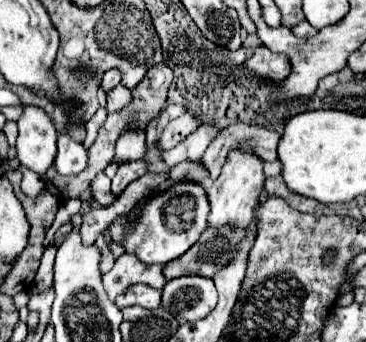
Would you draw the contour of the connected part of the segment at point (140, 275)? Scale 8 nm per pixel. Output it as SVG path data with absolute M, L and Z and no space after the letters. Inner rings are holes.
M123 254L117 258L113 270L103 274L103 284L111 300L115 300L117 292L115 290L127 290L134 284L147 284L155 290L161 290L165 286L163 280L163 266L159 264L143 264L137 256L133 254Z

